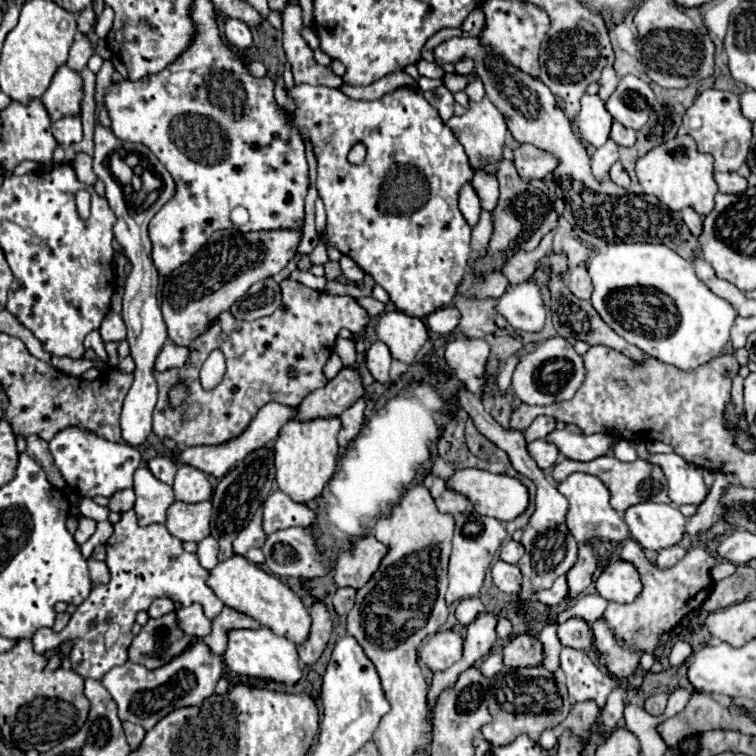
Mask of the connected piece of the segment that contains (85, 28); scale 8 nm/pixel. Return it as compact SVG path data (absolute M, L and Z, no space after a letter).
M88 7L88 9L80 11L80 15L78 15L78 29L82 33L88 33L94 27L94 21L96 21L96 15L94 15L92 7Z

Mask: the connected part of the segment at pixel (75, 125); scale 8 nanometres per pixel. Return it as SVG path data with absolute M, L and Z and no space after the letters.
M72 115L72 117L62 117L58 121L52 123L52 135L56 137L56 141L66 149L72 143L80 143L82 141L82 123L80 123L80 115Z

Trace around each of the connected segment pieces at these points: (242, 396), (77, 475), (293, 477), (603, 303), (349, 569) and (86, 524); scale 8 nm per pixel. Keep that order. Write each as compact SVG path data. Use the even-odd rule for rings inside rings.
M286 277L282 281L282 305L268 317L256 319L256 321L236 321L228 311L222 313L218 317L218 321L200 337L194 339L194 343L190 345L190 363L180 367L180 369L168 369L164 373L154 371L156 382L158 385L158 401L153 412L152 431L158 435L160 439L170 437L178 443L178 449L186 449L186 447L194 447L194 445L218 445L224 441L230 441L232 437L240 435L246 425L250 423L250 419L256 415L256 411L266 405L268 401L278 401L284 405L298 405L302 403L304 397L308 397L308 393L320 389L326 385L326 377L322 373L322 367L326 363L326 359L330 357L330 351L336 345L336 337L338 331L342 327L360 327L360 331L364 329L364 325L368 323L368 315L366 311L358 305L358 301L350 295L330 295L326 291L316 291L310 289L306 285L302 285L300 281L294 281L290 277ZM224 331L230 335L228 341L218 343L216 337L218 333ZM220 349L226 357L226 375L222 379L222 383L214 389L214 391L204 391L200 387L200 367L206 361L206 357L214 351ZM290 369L296 371L296 375L290 375ZM178 379L186 379L188 385L188 399L184 405L180 405L178 409L172 409L168 405L168 389L178 381ZM192 403L202 403L202 411L194 421L186 421L184 419L184 411L192 405Z
M78 427L60 431L50 441L50 453L54 453L54 463L67 482L68 486L83 497L94 495L110 497L114 491L132 487L132 473L140 465L140 453L128 443L110 443Z
M318 417L312 421L296 421L296 419L288 421L284 429L280 429L276 445L274 445L278 489L282 489L286 495L290 495L298 503L308 503L314 497L318 497L324 485L332 479L332 473L336 471L338 431L340 431L338 417L328 417L328 419Z
M612 243L604 251L596 253L588 263L588 273L594 285L592 305L608 327L612 327L628 343L636 345L644 353L660 359L666 365L674 365L682 371L692 371L718 357L728 343L730 327L736 319L734 307L714 295L694 271L692 261L682 259L678 253L662 243Z
M374 535L360 537L360 541L352 543L348 553L340 553L338 565L334 571L334 579L338 587L364 587L370 577L380 567L380 561L388 553L388 545L376 541Z
M82 517L82 519L80 519L80 525L78 525L78 531L74 533L76 543L78 543L78 545L84 545L84 543L92 537L92 533L94 533L94 531L96 531L96 523L94 523L92 519Z

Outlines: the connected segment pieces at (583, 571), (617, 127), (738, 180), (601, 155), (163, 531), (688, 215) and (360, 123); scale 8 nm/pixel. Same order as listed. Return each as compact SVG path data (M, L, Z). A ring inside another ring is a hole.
M590 541L580 543L580 547L578 547L578 561L566 573L568 587L570 587L568 599L576 597L578 593L582 593L584 589L588 589L592 585L592 579L596 575L596 569L598 569L598 559L596 559L594 547L590 545Z
M614 121L614 123L612 123L610 137L612 137L618 145L630 147L630 145L634 145L634 141L636 141L636 131L634 131L634 129L628 129L628 127L624 127L624 125L620 125L618 121Z
M714 173L714 179L722 193L744 193L748 183L738 173Z
M608 139L608 141L606 141L602 147L598 147L596 153L592 155L592 173L594 173L594 177L596 177L598 181L606 179L606 177L608 177L608 169L610 169L610 165L612 165L614 161L618 161L618 145L616 145L612 139Z
M126 511L122 513L122 519L114 525L114 533L106 543L106 565L110 569L110 581L106 585L94 585L90 591L90 597L74 611L74 615L70 617L68 625L60 631L54 633L52 629L38 629L36 635L32 637L32 645L36 653L44 653L54 649L56 645L64 643L64 641L74 641L74 647L70 651L70 661L72 661L72 669L76 673L80 673L82 677L92 677L92 679L102 679L104 673L108 673L112 667L122 665L128 661L128 647L132 643L132 625L136 619L138 611L146 611L152 603L152 599L156 597L168 597L174 603L180 603L184 607L192 605L192 603L200 603L204 607L204 615L208 619L214 619L220 615L224 603L216 597L216 593L206 585L206 577L208 571L200 565L196 553L188 553L182 547L182 541L178 537L172 537L168 533L168 529L162 523L152 523L148 527L140 527L136 523L136 515L134 511Z
M684 209L682 211L682 219L684 219L684 223L688 225L688 229L692 231L692 235L694 237L698 237L700 233L702 233L702 215L698 215L694 209Z
M296 85L288 89L288 93L298 105L298 109L288 115L300 129L302 137L310 139L314 145L318 161L316 187L328 217L326 233L320 235L320 239L328 245L336 245L344 255L352 257L364 273L370 273L402 313L422 319L432 311L450 305L472 253L472 229L458 209L458 193L474 177L472 169L468 169L468 155L460 141L456 141L452 129L448 129L420 91L408 87L396 89L378 101L356 101L340 93L340 89L322 85ZM356 143L366 145L366 161L362 165L346 161L348 151ZM422 191L424 203L408 213L400 211L402 205L406 205L406 197L420 197Z

